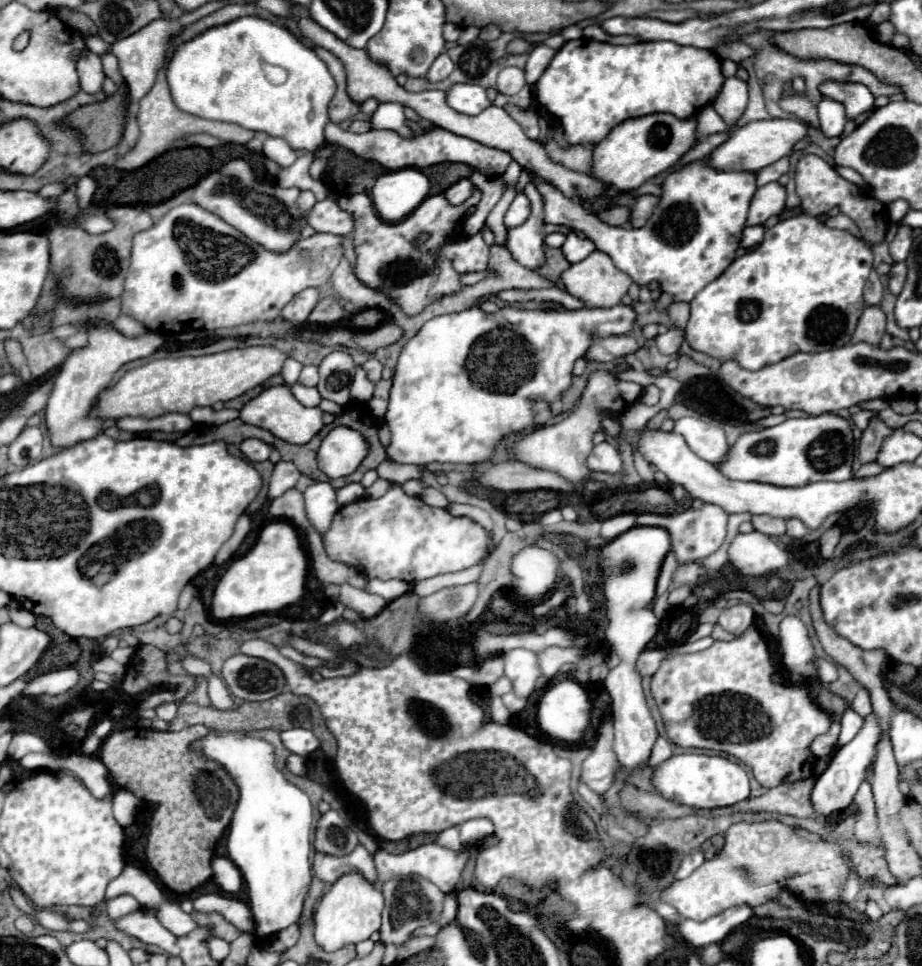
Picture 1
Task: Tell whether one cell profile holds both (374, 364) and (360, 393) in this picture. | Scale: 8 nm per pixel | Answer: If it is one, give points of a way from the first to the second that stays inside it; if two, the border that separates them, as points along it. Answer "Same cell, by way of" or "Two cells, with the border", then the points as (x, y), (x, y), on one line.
Two cells, with the border (361, 367), (365, 371), (366, 377), (373, 384), (375, 384)

